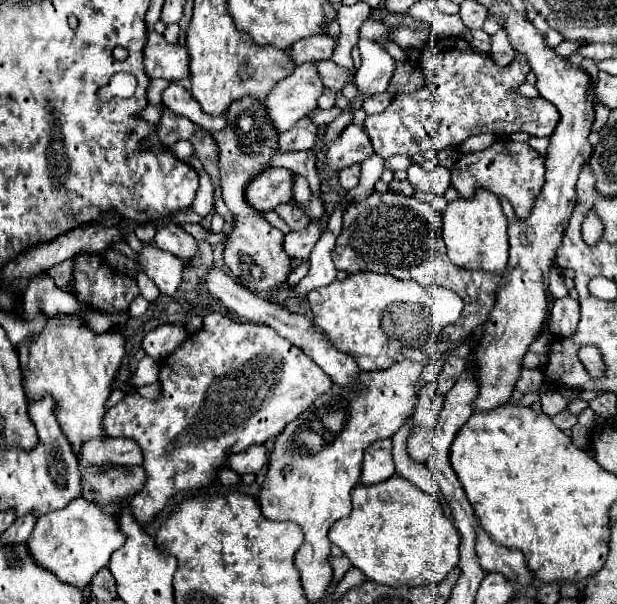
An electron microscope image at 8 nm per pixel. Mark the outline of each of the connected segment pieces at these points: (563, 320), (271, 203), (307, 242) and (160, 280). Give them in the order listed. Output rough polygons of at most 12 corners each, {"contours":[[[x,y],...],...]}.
{"contours":[[[578,301],[552,303],[546,327],[554,337],[570,337],[580,319]],[[266,169],[244,189],[270,211],[292,197],[292,171]],[[310,221],[302,231],[290,231],[284,251],[306,259],[322,237],[320,221]],[[136,227],[138,265],[164,295],[182,281],[182,263],[152,245],[156,229]]]}

